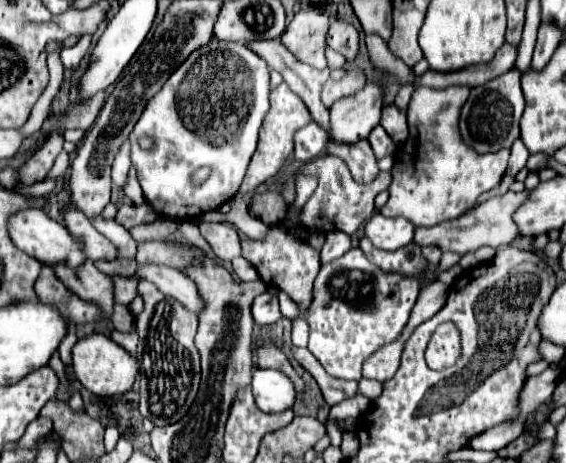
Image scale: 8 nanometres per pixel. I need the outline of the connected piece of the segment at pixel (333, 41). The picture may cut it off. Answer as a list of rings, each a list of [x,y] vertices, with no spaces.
[[[331,21],[327,31],[327,45],[339,51],[347,61],[353,61],[359,51],[359,33],[347,21]]]

